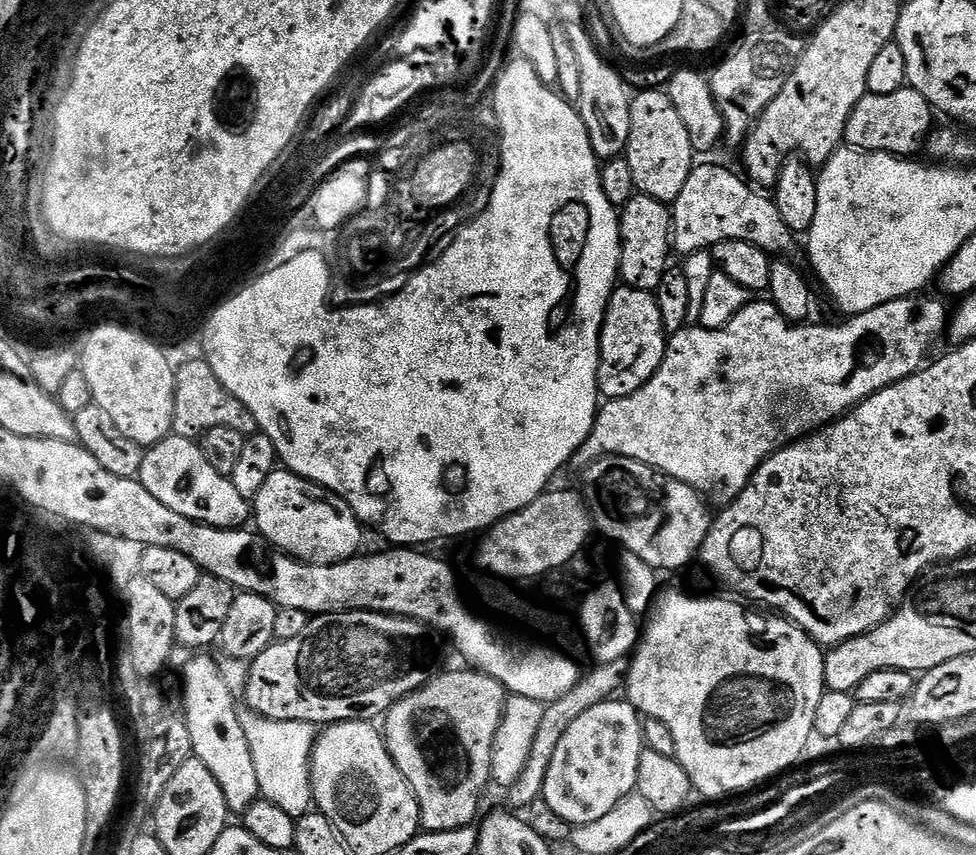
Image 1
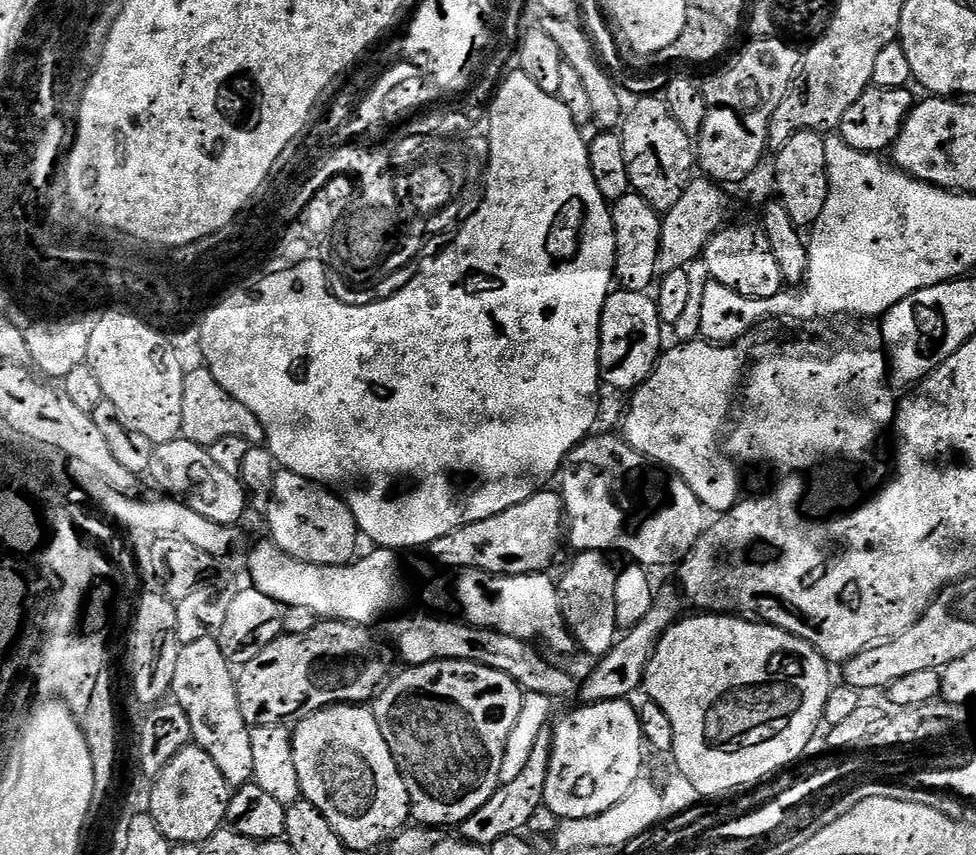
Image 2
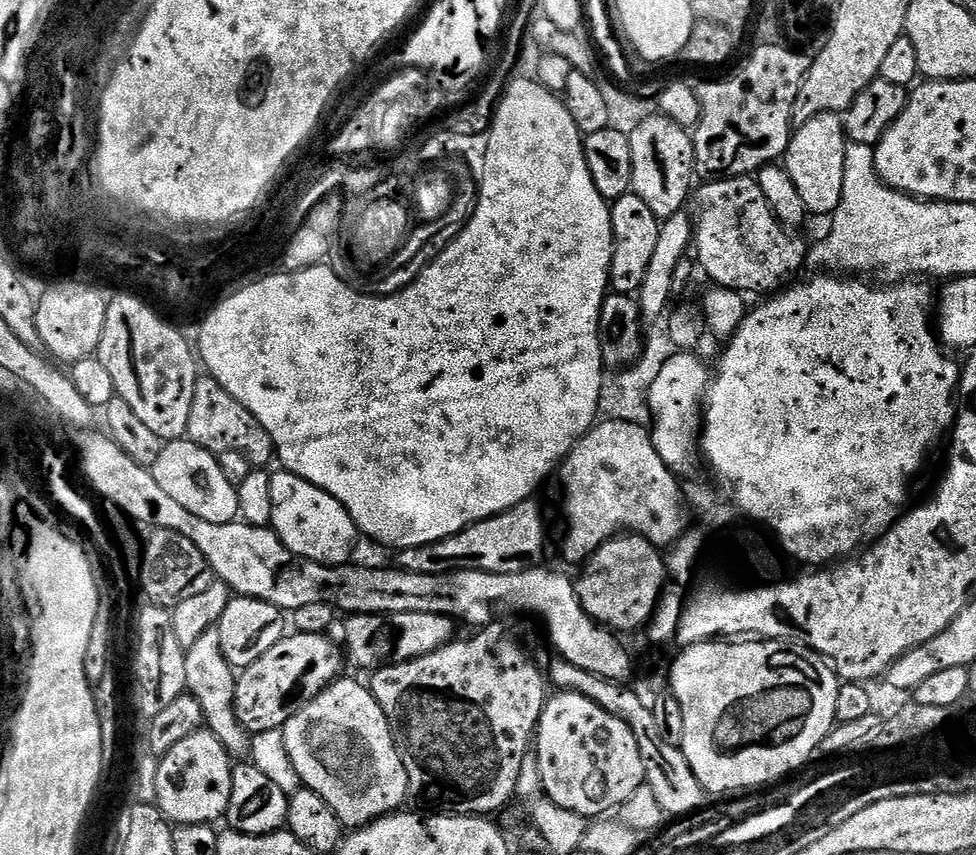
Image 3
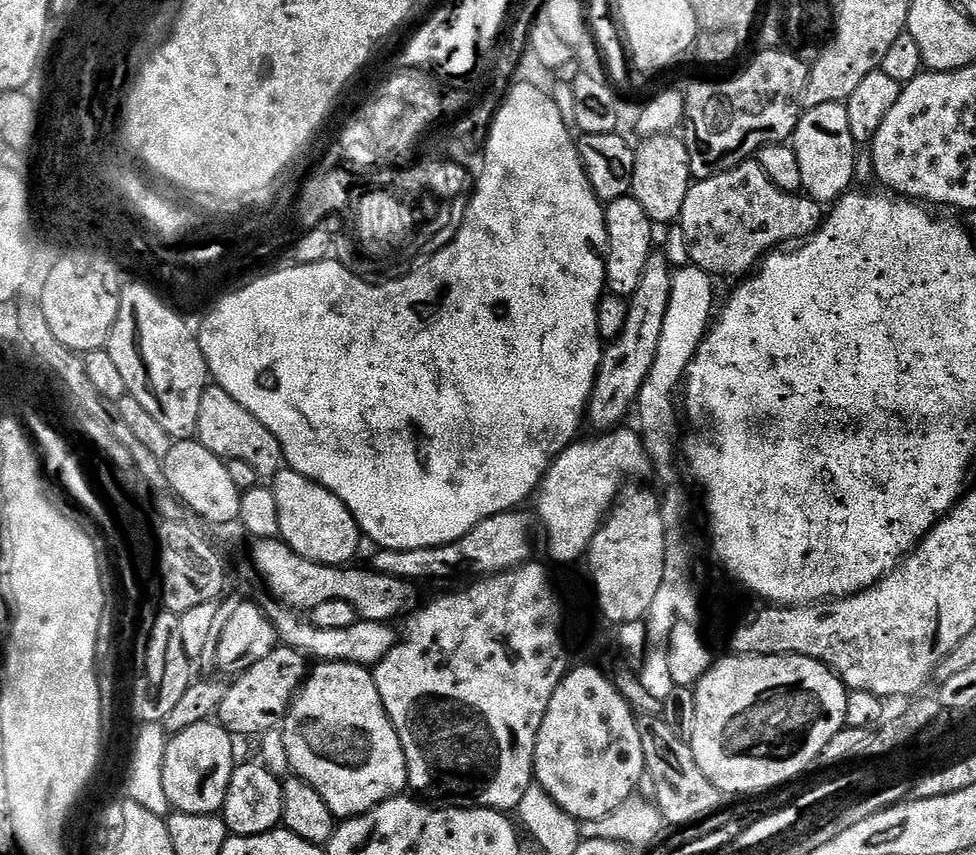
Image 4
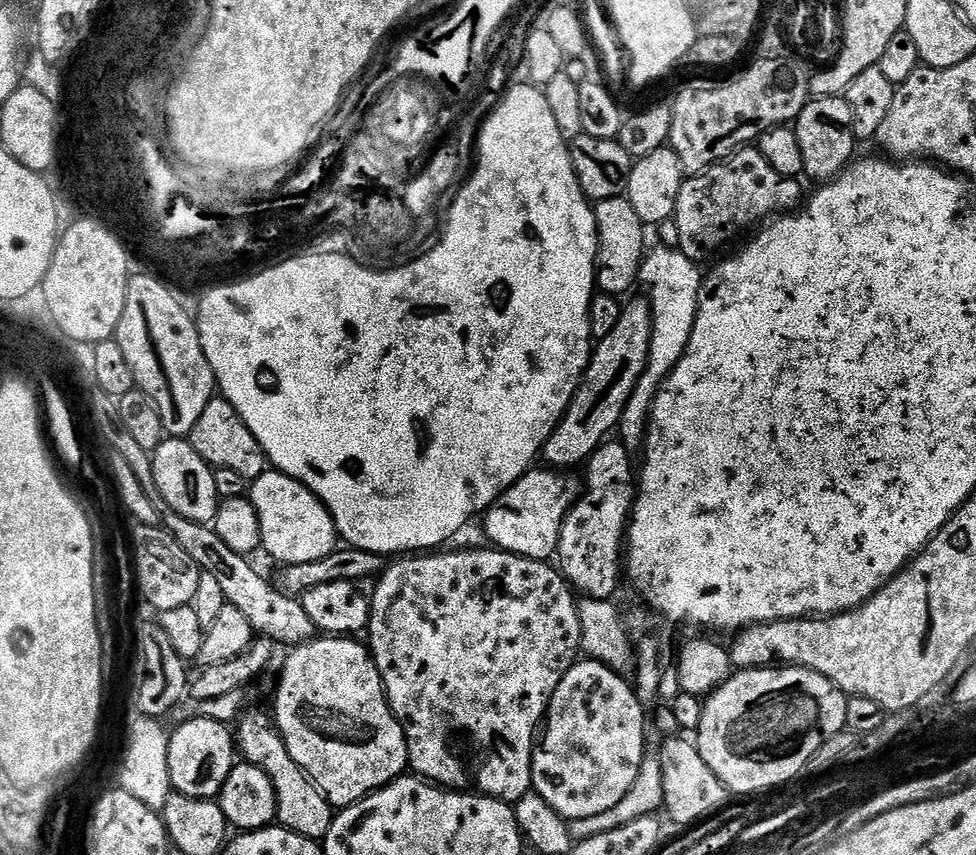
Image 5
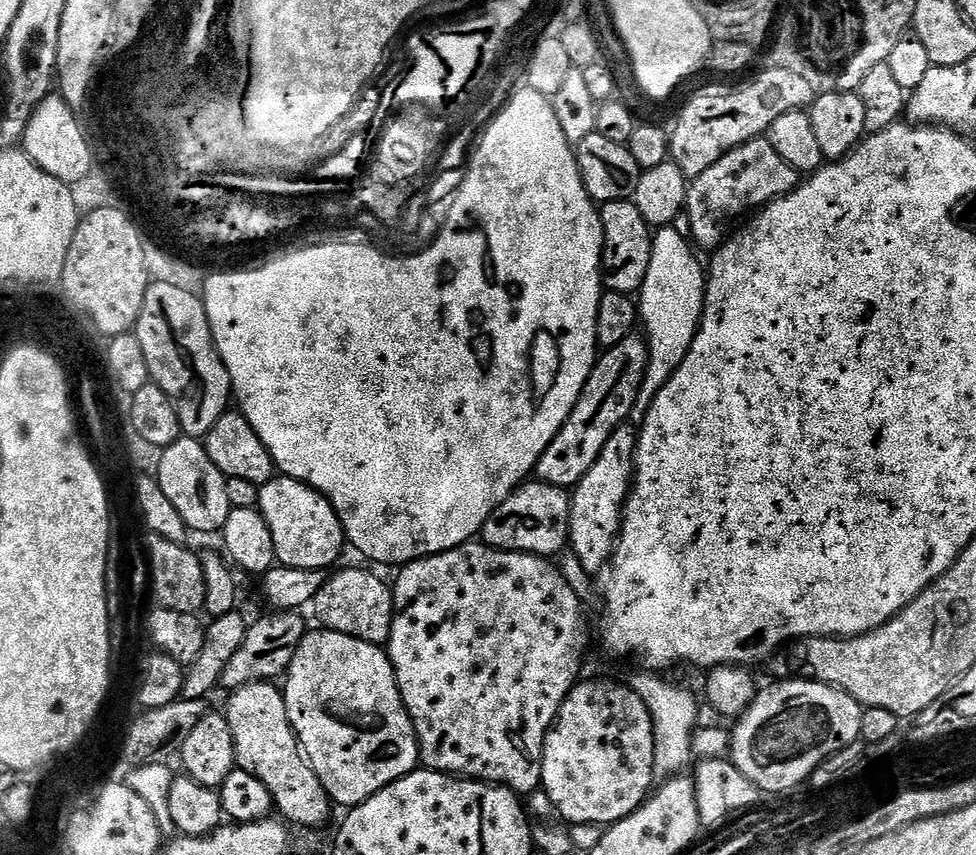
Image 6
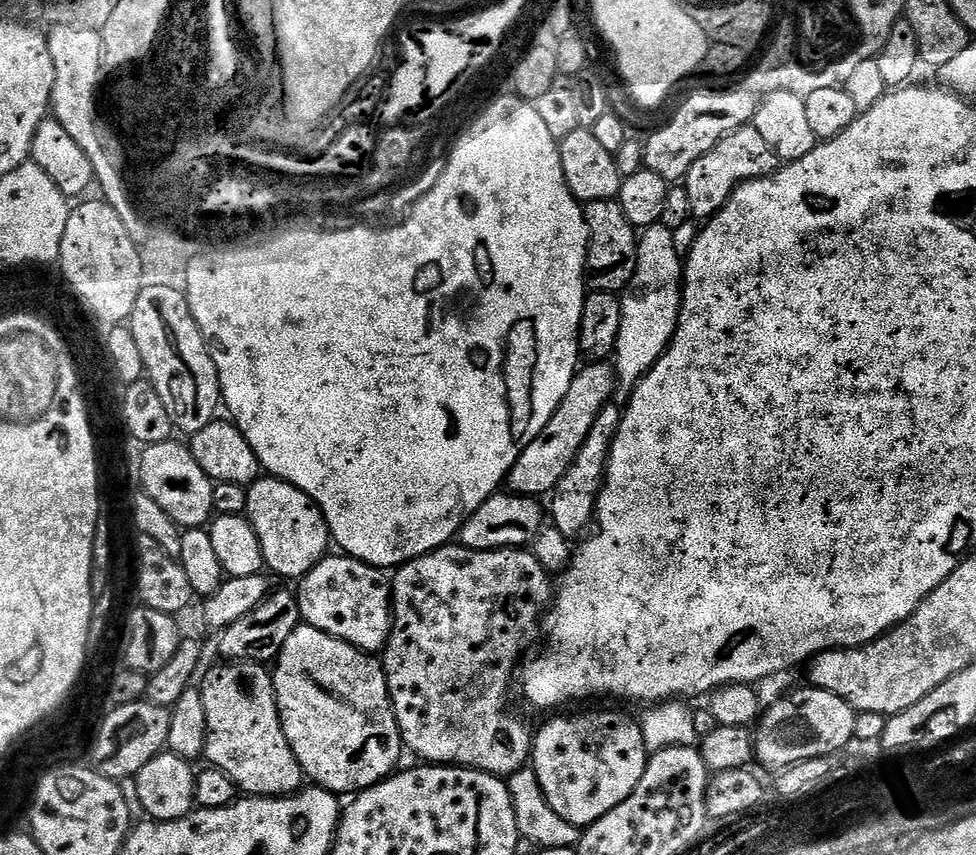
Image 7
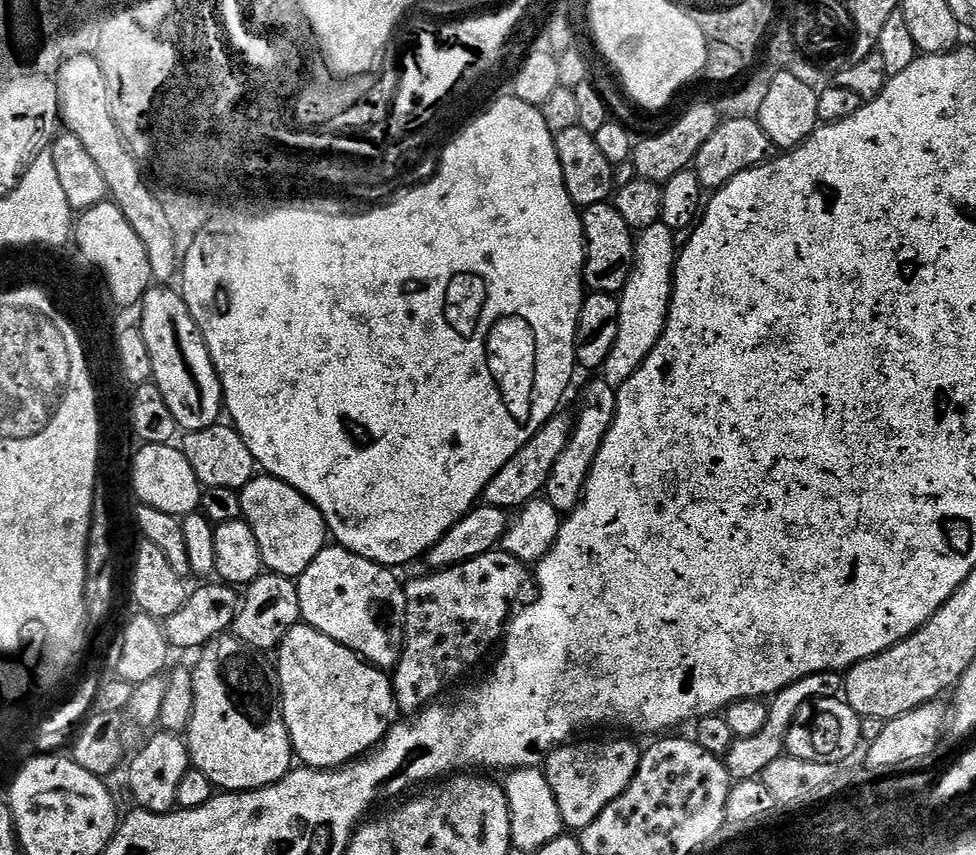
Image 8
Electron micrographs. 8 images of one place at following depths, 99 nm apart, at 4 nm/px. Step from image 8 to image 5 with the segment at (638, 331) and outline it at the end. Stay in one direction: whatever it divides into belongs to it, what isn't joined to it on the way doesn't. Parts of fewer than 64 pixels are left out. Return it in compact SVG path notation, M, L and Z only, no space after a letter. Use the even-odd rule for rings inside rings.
M677 251L674 256L664 254L647 257L642 267L639 283L646 286L650 292L648 301L652 308L652 338L651 354L648 360L648 399L656 399L656 393L664 383L665 378L676 368L677 362L683 358L689 346L700 308L700 297L703 295L703 271L701 267L689 260L686 255Z

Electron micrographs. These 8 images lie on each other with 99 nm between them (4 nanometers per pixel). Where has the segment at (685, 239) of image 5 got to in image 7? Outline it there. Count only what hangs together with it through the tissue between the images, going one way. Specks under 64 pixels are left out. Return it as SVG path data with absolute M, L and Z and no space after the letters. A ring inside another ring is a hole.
M744 125L738 131L732 132L722 142L714 146L697 162L694 162L688 175L684 179L687 198L695 219L709 220L725 205L732 196L737 185L747 180L756 180L758 177L769 176L777 171L782 162L774 154L770 146L763 141L755 125Z

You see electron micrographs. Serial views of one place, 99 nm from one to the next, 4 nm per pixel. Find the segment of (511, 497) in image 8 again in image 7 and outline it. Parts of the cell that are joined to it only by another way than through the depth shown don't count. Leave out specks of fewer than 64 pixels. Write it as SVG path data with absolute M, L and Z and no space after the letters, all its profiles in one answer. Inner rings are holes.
M585 363L570 382L566 398L562 398L550 422L546 422L542 434L522 450L518 462L510 470L507 487L512 487L509 489L518 496L544 498L551 494L558 482L562 482L562 474L570 470L578 450L582 450L582 442L586 442L586 434L590 434L590 426L594 426L598 414L613 399L617 388L616 370L611 363Z

